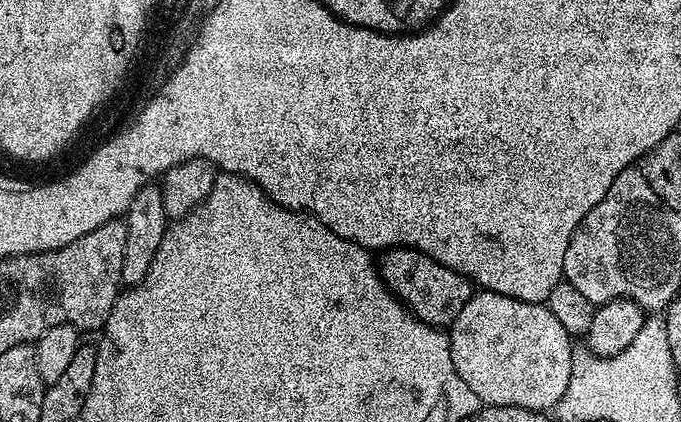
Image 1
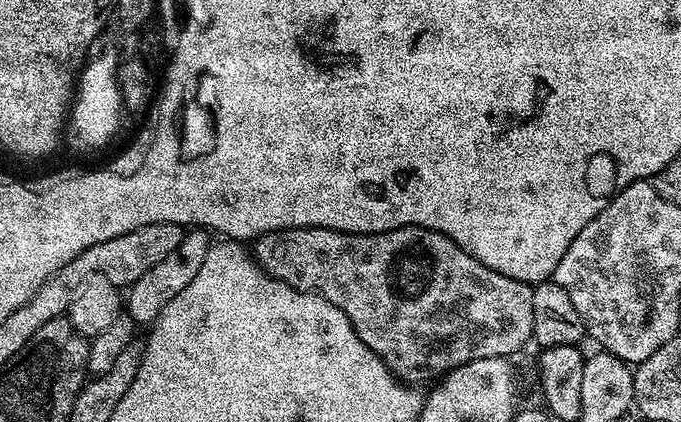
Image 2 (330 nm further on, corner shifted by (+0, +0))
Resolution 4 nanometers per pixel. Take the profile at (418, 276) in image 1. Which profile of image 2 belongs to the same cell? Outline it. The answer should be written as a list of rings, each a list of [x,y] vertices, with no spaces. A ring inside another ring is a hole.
[[[287,228],[277,232],[267,232],[265,236],[258,236],[254,241],[254,259],[260,266],[261,272],[265,272],[272,279],[295,288],[301,292],[315,292],[316,295],[326,298],[354,326],[358,338],[365,346],[378,357],[378,359],[391,368],[396,379],[409,385],[420,386],[423,380],[435,381],[437,378],[449,372],[451,368],[462,366],[474,358],[505,358],[515,357],[515,352],[523,350],[532,340],[534,330],[534,294],[533,285],[526,282],[518,282],[514,278],[506,278],[506,274],[498,274],[498,270],[490,270],[490,266],[482,266],[478,258],[466,254],[462,246],[455,244],[446,234],[435,232],[429,228],[395,228],[389,232],[339,232],[329,228]]]

